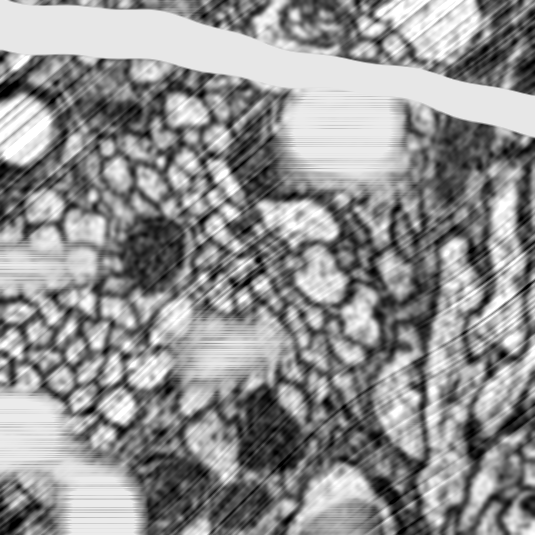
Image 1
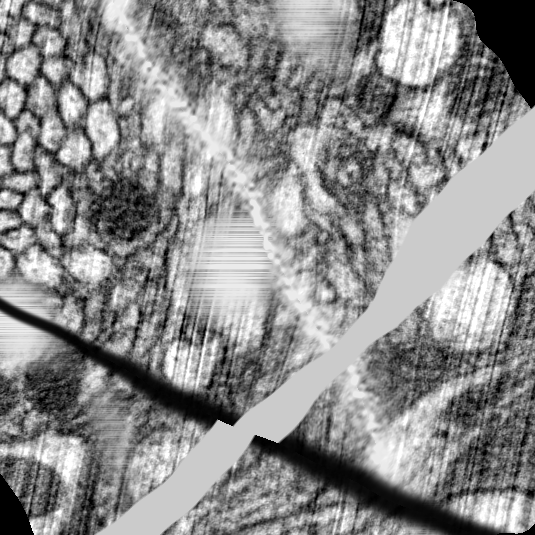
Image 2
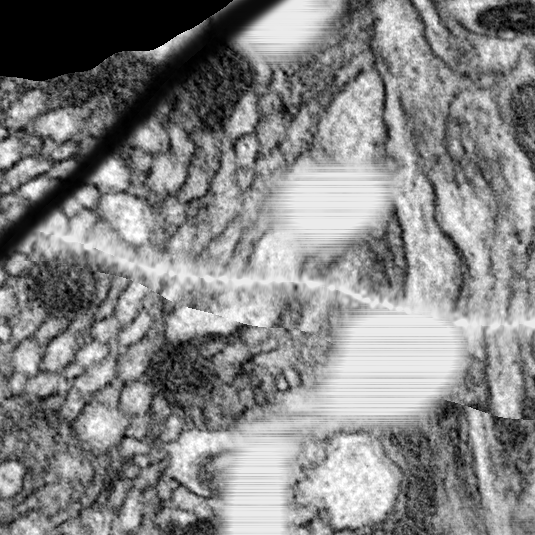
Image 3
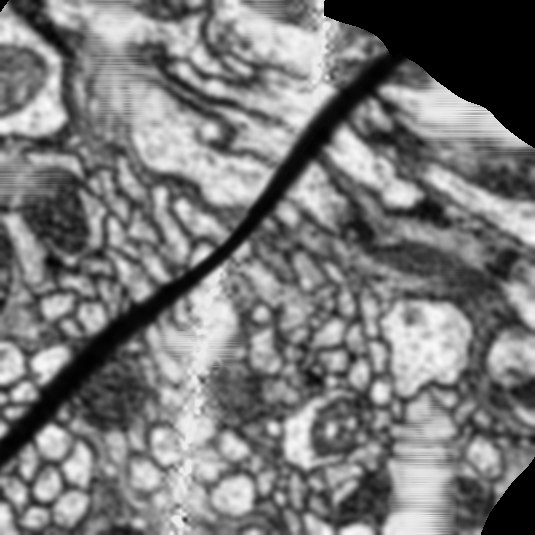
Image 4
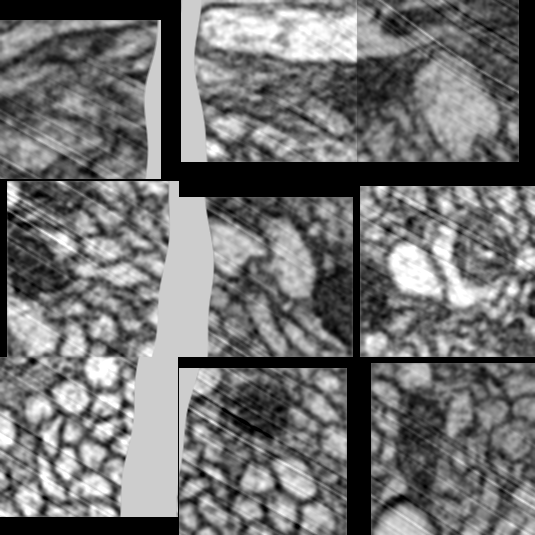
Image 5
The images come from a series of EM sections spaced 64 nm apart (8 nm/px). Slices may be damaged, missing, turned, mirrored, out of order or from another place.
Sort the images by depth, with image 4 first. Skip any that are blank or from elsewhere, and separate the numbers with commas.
4, 3, 1, 2, 5

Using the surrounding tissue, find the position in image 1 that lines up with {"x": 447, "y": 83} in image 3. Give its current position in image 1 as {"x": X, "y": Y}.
{"x": 488, "y": 448}

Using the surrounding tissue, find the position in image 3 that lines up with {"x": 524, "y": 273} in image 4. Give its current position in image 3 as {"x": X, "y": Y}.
{"x": 460, "y": 513}

